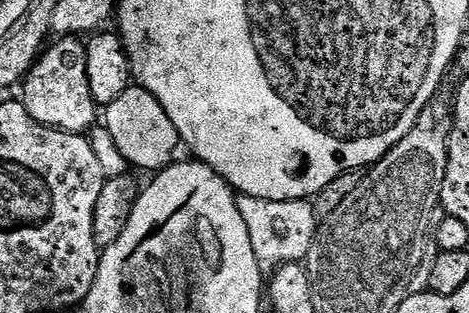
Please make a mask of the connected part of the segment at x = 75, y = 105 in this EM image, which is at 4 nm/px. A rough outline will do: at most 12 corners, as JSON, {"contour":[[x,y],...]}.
{"contour":[[61,37],[23,80],[44,127],[92,132],[86,44]]}

